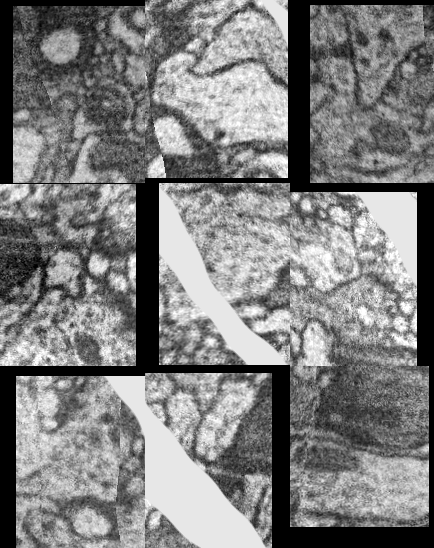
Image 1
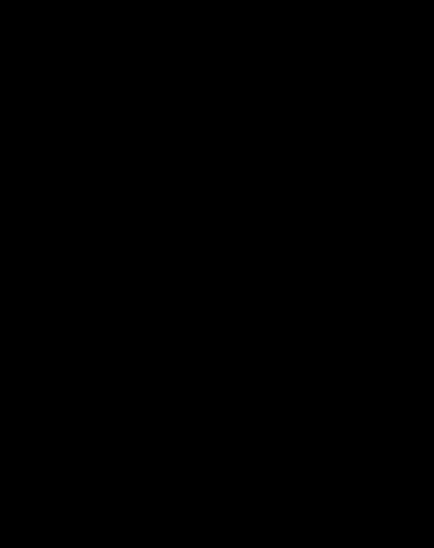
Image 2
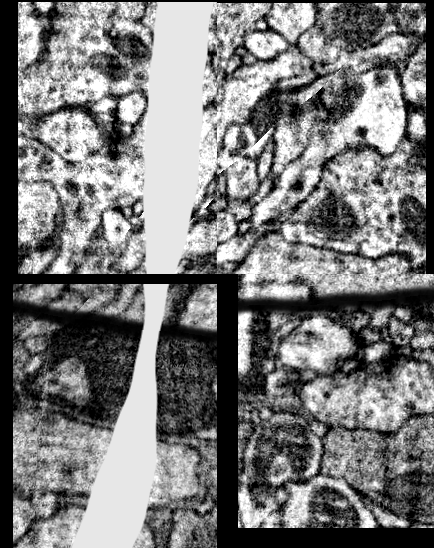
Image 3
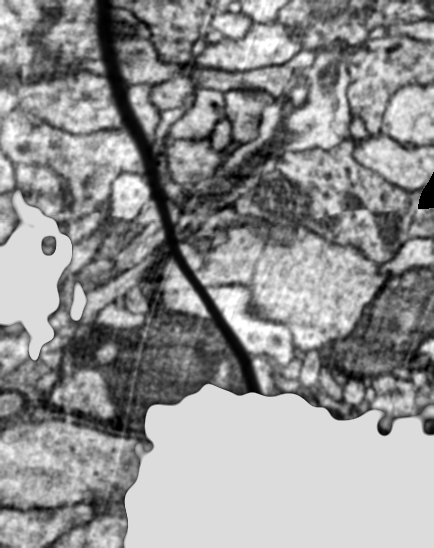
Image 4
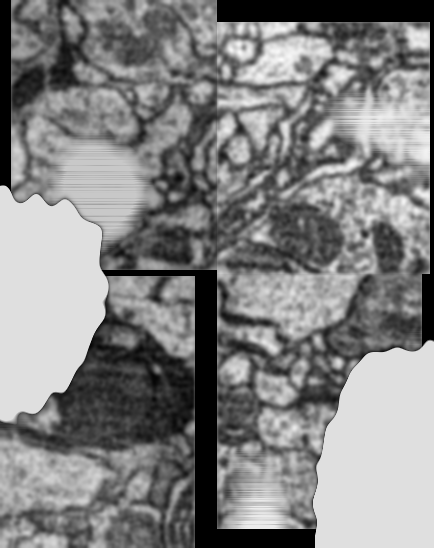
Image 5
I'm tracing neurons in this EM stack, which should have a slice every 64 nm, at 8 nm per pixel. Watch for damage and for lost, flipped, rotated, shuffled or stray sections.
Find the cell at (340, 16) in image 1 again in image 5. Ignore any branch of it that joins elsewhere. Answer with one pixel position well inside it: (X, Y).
(47, 192)

